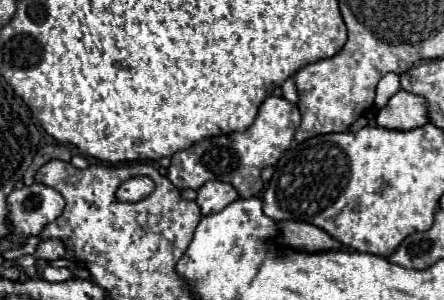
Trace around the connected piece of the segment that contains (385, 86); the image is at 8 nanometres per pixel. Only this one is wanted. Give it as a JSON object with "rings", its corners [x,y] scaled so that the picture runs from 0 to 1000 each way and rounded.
{"rings":[[[867,247],[858,267],[854,267],[854,280],[849,280],[849,327],[845,327],[845,347],[849,347],[849,360],[863,360],[867,347],[872,347],[872,333],[890,313],[890,307],[899,307],[903,300],[903,287],[899,287],[899,253],[894,247]]]}

